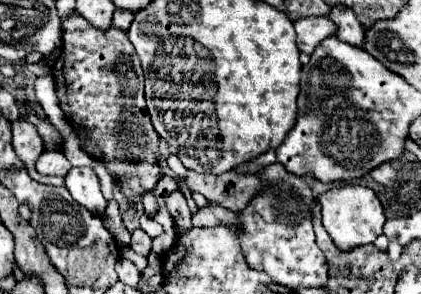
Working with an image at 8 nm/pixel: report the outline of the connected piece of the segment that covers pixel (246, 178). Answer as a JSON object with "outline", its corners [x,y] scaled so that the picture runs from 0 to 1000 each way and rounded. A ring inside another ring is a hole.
{"outline":[[[451,582],[437,622],[456,643],[480,656],[499,690],[527,697],[556,724],[570,724],[589,684],[599,684],[599,656],[618,656],[627,643],[627,616],[608,595],[565,595],[561,582],[542,582],[527,595],[494,595],[494,588],[461,588]]]}

